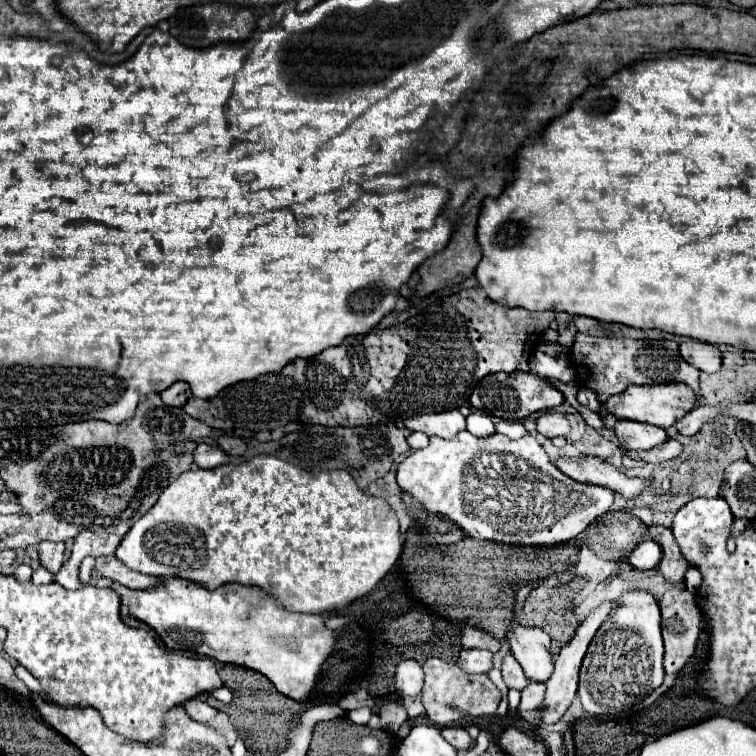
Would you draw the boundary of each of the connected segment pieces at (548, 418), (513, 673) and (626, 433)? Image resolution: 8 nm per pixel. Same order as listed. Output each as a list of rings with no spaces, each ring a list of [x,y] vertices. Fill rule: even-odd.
[[[543,414],[535,420],[537,424],[537,432],[543,434],[545,438],[555,438],[555,436],[567,436],[567,432],[570,431],[571,426],[567,422],[567,418],[563,414]]]
[[[507,654],[503,658],[503,666],[501,666],[501,672],[503,672],[503,680],[507,684],[507,688],[517,688],[517,690],[523,690],[529,680],[525,678],[523,674],[523,668],[519,666],[519,662],[515,662],[515,658],[511,654]]]
[[[617,420],[615,436],[625,450],[649,450],[667,440],[663,428],[655,428],[651,424],[641,424],[631,420]]]

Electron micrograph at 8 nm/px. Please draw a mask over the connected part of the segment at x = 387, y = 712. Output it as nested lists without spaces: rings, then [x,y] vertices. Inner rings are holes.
[[[387,702],[379,708],[379,720],[381,720],[381,730],[389,734],[397,734],[399,726],[407,720],[407,710],[401,702]]]

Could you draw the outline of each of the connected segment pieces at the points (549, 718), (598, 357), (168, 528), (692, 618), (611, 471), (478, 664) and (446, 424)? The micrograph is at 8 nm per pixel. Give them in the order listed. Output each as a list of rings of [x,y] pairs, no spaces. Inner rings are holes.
[[[607,602],[599,608],[595,608],[585,620],[583,624],[577,628],[577,634],[573,636],[573,640],[559,652],[559,656],[555,658],[555,670],[551,674],[551,678],[547,680],[547,692],[545,692],[545,698],[543,698],[543,706],[539,708],[541,710],[541,722],[543,724],[555,724],[563,718],[563,714],[567,712],[567,708],[571,706],[575,694],[577,694],[577,680],[579,680],[579,666],[581,666],[581,660],[585,656],[585,650],[591,642],[591,638],[595,636],[595,632],[599,630],[599,626],[603,624],[603,620],[607,618],[607,614],[611,612],[613,608],[613,602]]]
[[[577,334],[571,346],[569,364],[575,368],[575,382],[581,388],[589,388],[597,394],[603,404],[609,396],[623,392],[629,384],[663,384],[663,382],[685,382],[695,392],[699,392],[699,370],[689,366],[681,354],[679,344],[673,340],[643,344],[641,340],[625,338],[595,338],[587,334]]]
[[[259,454],[247,462],[241,464],[225,464],[219,468],[211,468],[211,470],[189,470],[183,472],[175,482],[171,482],[163,494],[159,496],[159,500],[155,502],[155,506],[143,516],[139,518],[129,534],[125,534],[125,538],[121,540],[115,556],[119,558],[119,562],[123,562],[125,566],[129,566],[131,570],[143,572],[147,576],[177,576],[177,578],[185,578],[185,580],[193,580],[195,584],[207,588],[207,590],[215,590],[223,584],[229,582],[239,582],[243,586],[257,586],[263,592],[267,592],[269,596],[275,598],[275,602],[279,602],[279,606],[283,606],[285,610],[291,612],[305,612],[305,614],[325,614],[325,612],[341,612],[343,608],[347,608],[353,600],[365,596],[367,592],[371,592],[377,582],[393,570],[397,558],[401,554],[401,540],[399,540],[399,522],[395,512],[391,510],[391,506],[383,500],[383,498],[373,498],[373,496],[365,496],[353,476],[345,470],[333,470],[333,472],[319,472],[317,476],[311,472],[305,472],[285,460],[279,460],[275,456],[267,456],[267,454]]]
[[[677,586],[667,590],[659,604],[661,604],[661,616],[663,616],[661,626],[663,626],[663,640],[665,640],[663,666],[665,666],[665,674],[675,676],[695,652],[695,642],[701,632],[701,610],[695,604],[695,596],[689,590],[679,590]]]
[[[559,456],[553,462],[563,474],[571,476],[577,482],[587,482],[587,484],[597,484],[611,488],[617,494],[623,494],[625,498],[635,498],[641,494],[645,480],[641,478],[629,478],[623,472],[619,472],[613,464],[597,458],[597,456],[583,456],[583,458],[569,458],[569,456]]]
[[[461,650],[457,666],[467,674],[487,674],[493,668],[493,654],[487,650]]]
[[[447,410],[437,414],[419,414],[405,420],[405,428],[411,432],[423,432],[427,436],[453,438],[457,432],[465,430],[465,418],[459,410]]]

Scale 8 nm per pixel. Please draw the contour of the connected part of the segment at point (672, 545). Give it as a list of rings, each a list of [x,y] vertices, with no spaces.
[[[649,526],[649,534],[655,538],[657,544],[661,544],[661,550],[663,550],[661,564],[659,564],[661,574],[667,580],[671,580],[673,584],[683,582],[685,570],[687,570],[687,560],[683,558],[671,530],[665,526]]]

